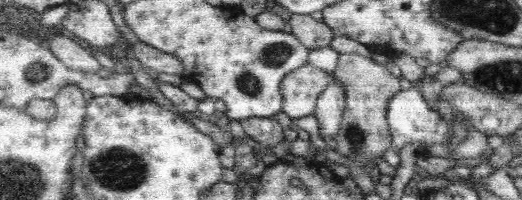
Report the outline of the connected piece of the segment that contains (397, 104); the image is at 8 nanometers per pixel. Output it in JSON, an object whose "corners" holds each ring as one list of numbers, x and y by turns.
{"corners":[[414,87,400,90,390,98,386,119,391,133,391,141,398,149,404,145,421,145,418,151,426,154,427,146,435,143,447,145,446,143,450,142,453,133,452,126,442,118,442,114,432,110,422,96,422,92]]}

